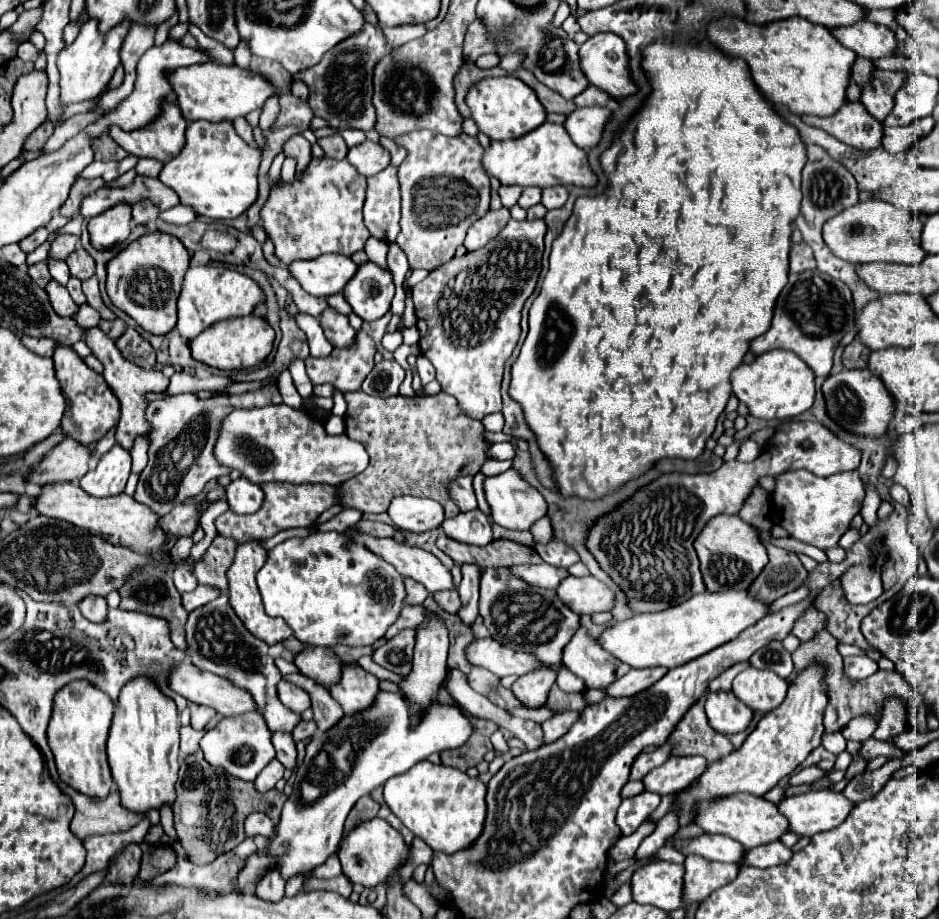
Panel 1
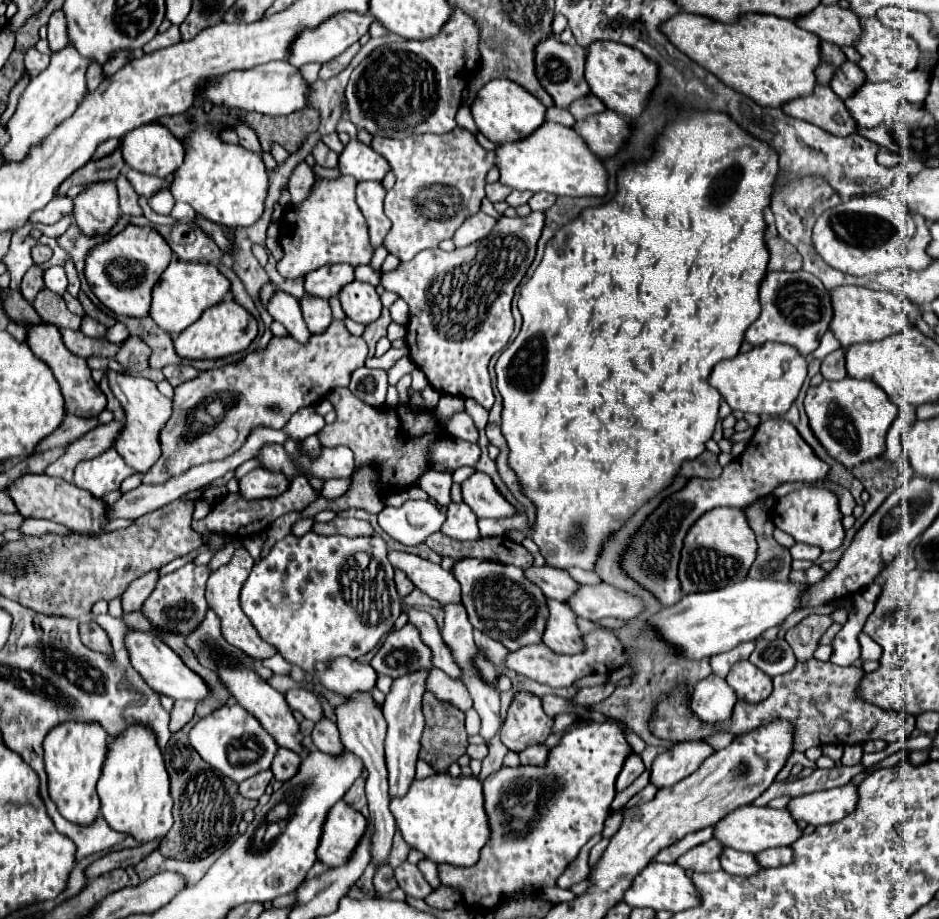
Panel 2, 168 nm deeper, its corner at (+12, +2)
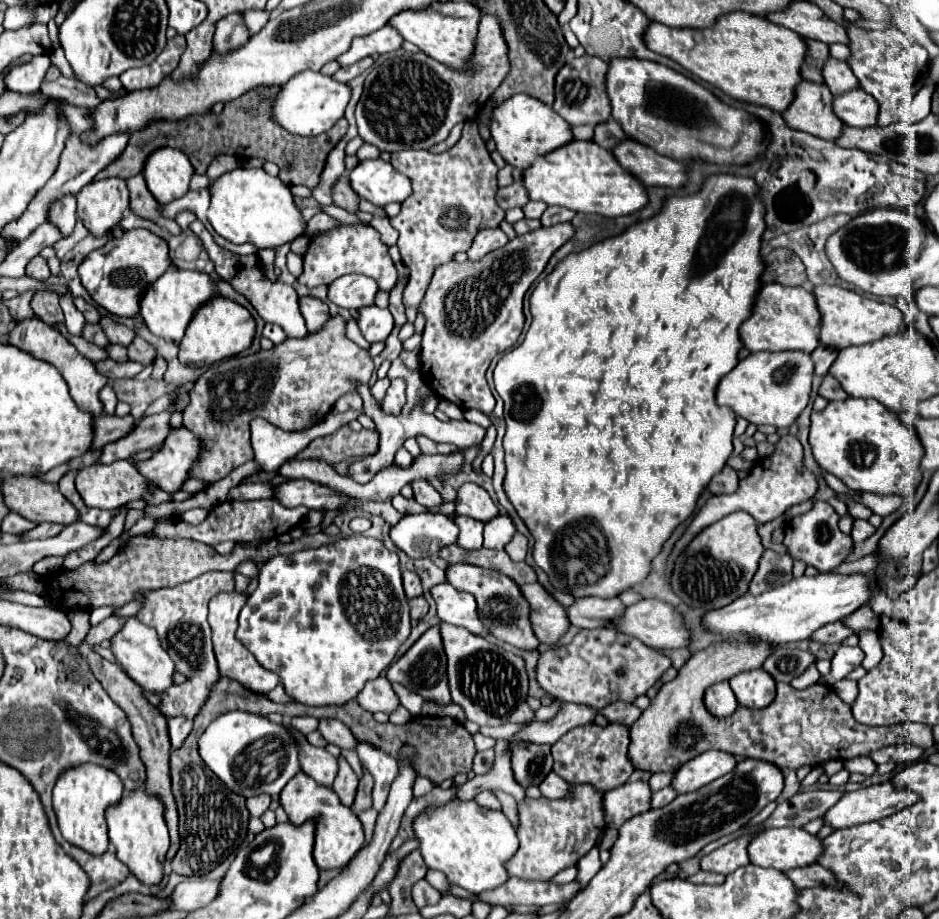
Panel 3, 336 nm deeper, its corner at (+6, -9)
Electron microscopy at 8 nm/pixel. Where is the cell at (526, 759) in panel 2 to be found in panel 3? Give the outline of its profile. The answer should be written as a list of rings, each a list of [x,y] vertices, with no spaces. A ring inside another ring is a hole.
[[[549,772],[545,776],[545,780],[539,784],[539,790],[547,798],[561,798],[561,796],[569,794],[569,784],[565,780],[561,780],[561,776],[557,776],[555,772]]]

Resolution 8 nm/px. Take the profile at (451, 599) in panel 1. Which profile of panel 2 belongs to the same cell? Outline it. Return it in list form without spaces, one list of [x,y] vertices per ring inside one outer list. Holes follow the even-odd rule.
[[[415,589],[411,595],[407,595],[405,599],[403,599],[403,603],[405,605],[409,605],[409,607],[415,607],[415,605],[427,605],[427,607],[439,607],[439,603],[437,601],[433,601],[431,597],[427,597],[423,591],[419,591],[419,589]]]

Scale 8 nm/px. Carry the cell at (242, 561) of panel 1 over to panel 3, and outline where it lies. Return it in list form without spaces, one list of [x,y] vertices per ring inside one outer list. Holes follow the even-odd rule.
[[[219,592],[217,596],[211,598],[209,602],[209,624],[213,628],[213,646],[215,646],[215,658],[219,662],[219,672],[221,676],[233,678],[241,684],[245,684],[247,688],[253,688],[255,692],[269,692],[279,684],[279,676],[275,672],[269,672],[267,668],[263,668],[257,660],[253,660],[253,656],[249,654],[249,650],[245,650],[245,646],[241,644],[241,640],[237,640],[235,632],[237,632],[237,618],[241,608],[245,606],[249,594],[247,592]]]

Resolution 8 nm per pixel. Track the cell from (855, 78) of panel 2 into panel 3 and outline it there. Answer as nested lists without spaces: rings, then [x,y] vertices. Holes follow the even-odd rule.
[[[829,58],[829,64],[823,68],[823,76],[825,76],[825,84],[829,86],[833,96],[841,96],[849,90],[859,88],[859,80],[853,76],[851,68],[841,60]]]

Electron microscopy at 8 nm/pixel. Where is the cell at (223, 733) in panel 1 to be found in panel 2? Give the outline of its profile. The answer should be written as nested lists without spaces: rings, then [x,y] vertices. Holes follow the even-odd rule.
[[[239,703],[223,705],[209,713],[207,717],[199,719],[195,727],[189,731],[189,743],[201,755],[203,761],[207,761],[211,767],[221,771],[235,783],[241,783],[261,771],[271,769],[271,761],[279,749],[279,745],[275,745],[275,739],[263,729],[263,725],[259,725],[257,717],[247,713],[247,709],[243,709]]]

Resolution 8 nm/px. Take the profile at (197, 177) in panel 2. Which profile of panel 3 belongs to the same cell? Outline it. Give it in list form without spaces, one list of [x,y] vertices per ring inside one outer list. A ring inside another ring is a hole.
[[[239,166],[225,172],[209,186],[209,194],[211,210],[207,212],[213,216],[207,214],[207,218],[215,232],[233,244],[251,242],[257,248],[275,248],[295,240],[305,230],[305,220],[293,204],[289,186],[285,186],[279,178],[269,176],[263,168]]]

